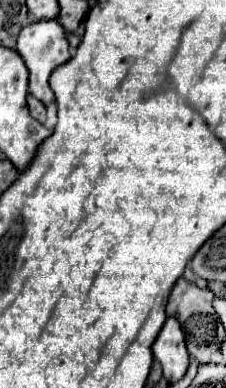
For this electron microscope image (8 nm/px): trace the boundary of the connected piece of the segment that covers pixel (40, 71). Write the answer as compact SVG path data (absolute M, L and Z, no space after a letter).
M56 19L28 23L28 25L20 31L20 35L18 35L16 51L22 55L22 59L24 59L26 67L28 67L28 73L30 73L30 79L28 79L28 93L34 95L36 99L40 99L44 105L54 103L54 93L50 91L48 79L50 79L50 75L52 75L52 71L54 71L56 67L60 67L62 63L66 63L66 61L70 59L70 53L68 53L68 39L66 39L64 27L62 27Z

